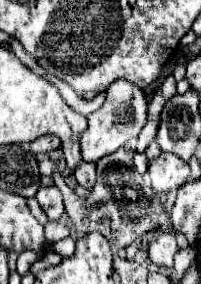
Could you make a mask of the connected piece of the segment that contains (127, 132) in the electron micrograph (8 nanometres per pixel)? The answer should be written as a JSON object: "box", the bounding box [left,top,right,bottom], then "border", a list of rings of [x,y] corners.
{"box":[79,78,147,162],"border":[[[119,78],[107,88],[105,104],[97,112],[89,114],[87,120],[89,120],[89,126],[79,136],[81,154],[83,154],[83,160],[97,162],[99,158],[115,152],[127,140],[139,136],[139,132],[143,130],[143,126],[147,122],[147,96],[139,86],[127,82],[125,78]]]}

